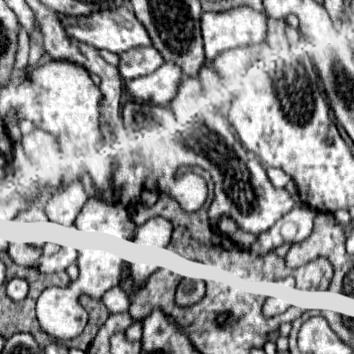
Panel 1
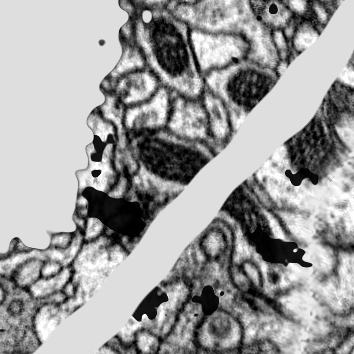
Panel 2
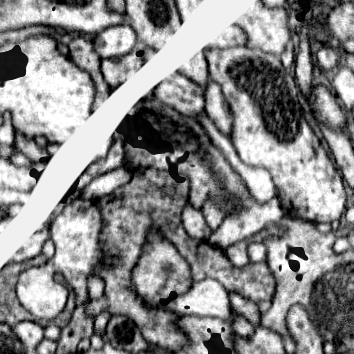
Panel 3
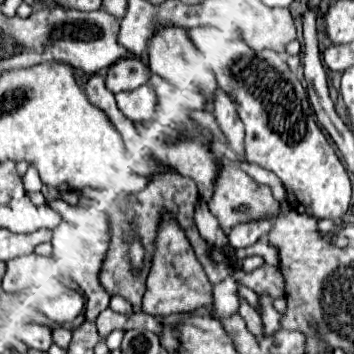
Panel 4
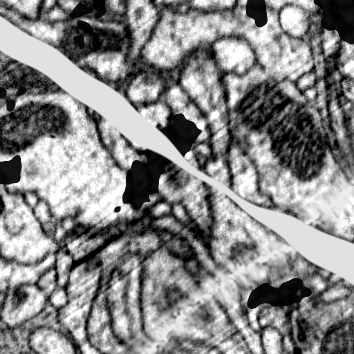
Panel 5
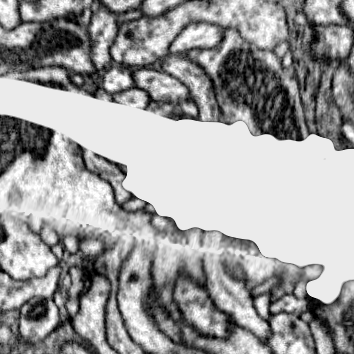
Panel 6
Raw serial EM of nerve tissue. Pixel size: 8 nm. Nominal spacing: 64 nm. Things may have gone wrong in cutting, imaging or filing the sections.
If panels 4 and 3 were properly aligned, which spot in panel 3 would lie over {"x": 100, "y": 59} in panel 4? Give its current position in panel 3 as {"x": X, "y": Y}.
{"x": 82, "y": 26}

